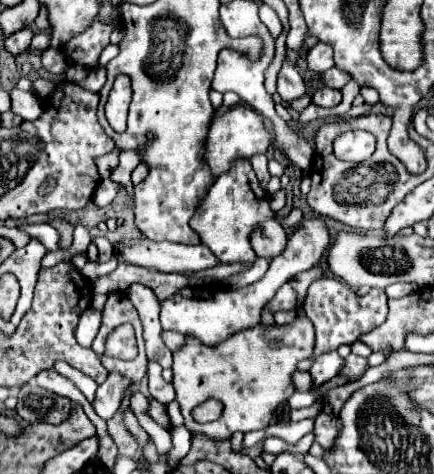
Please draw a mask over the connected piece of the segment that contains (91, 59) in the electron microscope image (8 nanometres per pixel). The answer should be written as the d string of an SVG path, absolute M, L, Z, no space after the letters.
M96 16L95 22L81 36L73 36L73 40L65 44L63 52L73 64L85 64L87 68L95 68L99 54L109 44L109 36L114 29L113 25L101 24Z

